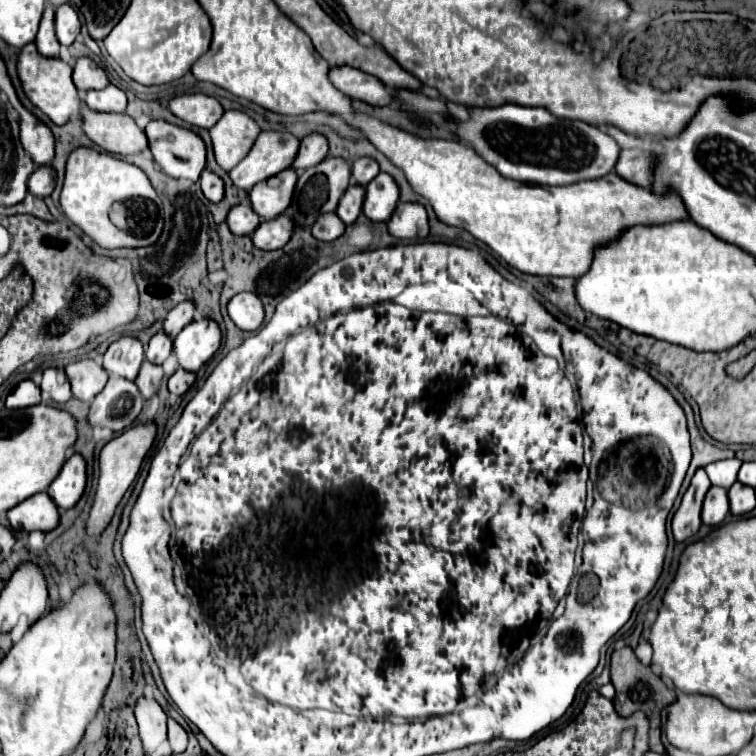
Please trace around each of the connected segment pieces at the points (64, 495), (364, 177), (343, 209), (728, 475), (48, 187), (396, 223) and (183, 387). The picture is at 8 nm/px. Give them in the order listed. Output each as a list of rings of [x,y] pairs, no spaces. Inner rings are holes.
[[[74,453],[66,459],[58,477],[48,487],[48,495],[60,509],[72,509],[86,487],[86,461]]]
[[[362,157],[352,163],[352,179],[356,185],[368,185],[378,173],[378,163],[374,159]]]
[[[350,185],[346,189],[346,193],[342,195],[340,203],[338,203],[338,209],[336,209],[336,215],[346,223],[346,225],[352,225],[358,215],[362,213],[362,201],[364,201],[364,187],[354,187]]]
[[[722,459],[722,461],[714,461],[714,463],[706,465],[704,469],[706,469],[712,485],[730,489],[732,483],[736,481],[736,475],[738,475],[740,465],[742,465],[740,459]]]
[[[38,167],[28,179],[28,191],[40,199],[54,191],[54,171],[52,167]]]
[[[400,203],[388,219],[388,233],[396,239],[424,239],[428,235],[428,215],[424,205]]]
[[[178,369],[170,379],[168,379],[168,391],[172,395],[182,395],[188,391],[188,387],[194,383],[194,375],[184,371],[184,369]]]

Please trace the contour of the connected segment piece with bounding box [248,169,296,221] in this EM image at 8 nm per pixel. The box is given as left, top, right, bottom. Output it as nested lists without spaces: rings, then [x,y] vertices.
[[[286,169],[278,177],[280,177],[278,187],[270,187],[264,181],[264,183],[256,183],[248,193],[252,209],[266,221],[278,217],[292,201],[292,187],[296,185],[296,171]]]

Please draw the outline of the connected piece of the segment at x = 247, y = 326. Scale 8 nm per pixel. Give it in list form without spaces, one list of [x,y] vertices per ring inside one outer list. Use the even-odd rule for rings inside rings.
[[[238,293],[228,303],[228,315],[238,329],[256,331],[264,321],[264,307],[254,293]]]

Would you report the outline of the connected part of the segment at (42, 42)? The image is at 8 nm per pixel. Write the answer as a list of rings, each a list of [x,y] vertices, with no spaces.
[[[48,7],[44,11],[44,17],[40,21],[40,31],[36,35],[36,47],[38,47],[38,53],[48,57],[48,59],[58,59],[60,57],[60,43],[54,35],[54,9]]]

